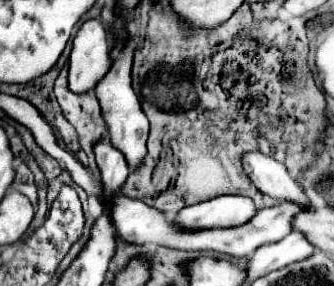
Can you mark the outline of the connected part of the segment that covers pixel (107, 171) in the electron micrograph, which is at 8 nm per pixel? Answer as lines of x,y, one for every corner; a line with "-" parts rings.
99,139
95,143
93,151
95,151
99,171
101,171
101,181
103,181
105,193
109,193
109,195
117,193
129,175
127,159
123,157
123,153
119,153
119,149
115,149
109,143
109,139

